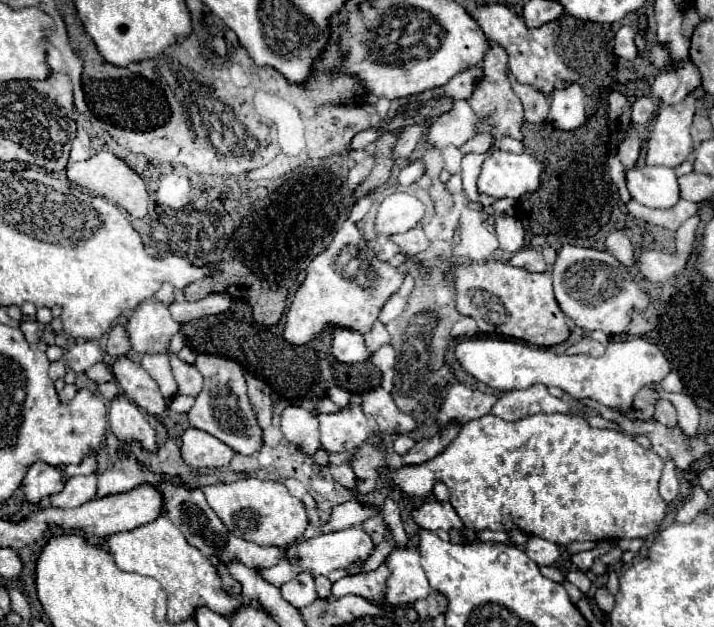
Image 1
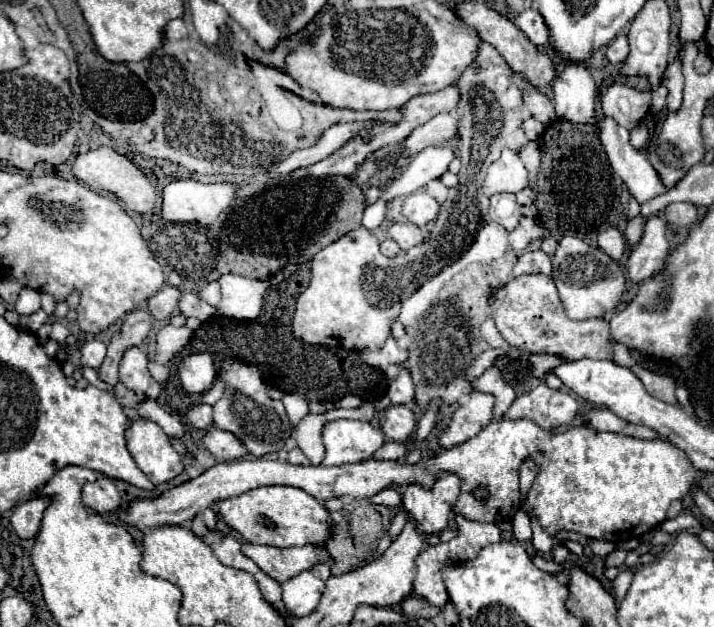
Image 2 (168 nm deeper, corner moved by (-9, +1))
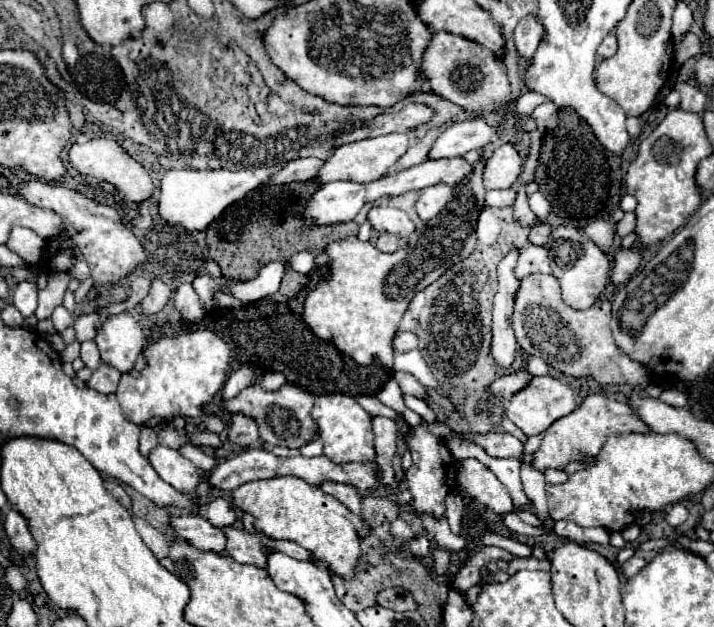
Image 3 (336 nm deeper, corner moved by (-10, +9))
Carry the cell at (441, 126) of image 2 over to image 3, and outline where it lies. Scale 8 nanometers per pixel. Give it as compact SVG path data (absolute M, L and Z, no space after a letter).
M386 134L386 136L366 138L366 140L352 142L352 144L342 144L340 148L336 148L332 158L328 158L326 164L320 166L320 170L316 172L312 180L320 184L326 184L332 180L350 180L350 182L360 182L360 184L378 180L406 152L406 146L408 146L406 134Z

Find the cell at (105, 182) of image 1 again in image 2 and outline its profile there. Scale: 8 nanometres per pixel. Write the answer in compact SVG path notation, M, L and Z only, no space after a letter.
M101 146L97 150L87 152L87 154L79 154L71 172L73 172L75 178L85 182L87 186L91 186L95 190L107 190L107 192L115 194L119 200L125 202L125 206L129 210L133 210L137 214L149 214L155 206L155 200L157 200L155 186L145 178L145 174L137 166L133 166L125 156L117 154L109 146Z

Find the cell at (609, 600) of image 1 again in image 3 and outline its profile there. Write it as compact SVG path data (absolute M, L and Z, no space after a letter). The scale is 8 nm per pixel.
M632 556L630 560L626 560L626 564L624 564L622 572L624 572L624 576L626 576L626 578L632 578L632 576L636 576L644 566L646 566L646 560L644 560L644 558Z

